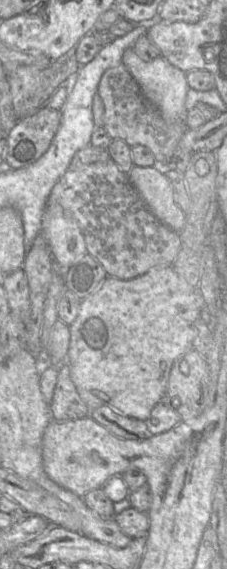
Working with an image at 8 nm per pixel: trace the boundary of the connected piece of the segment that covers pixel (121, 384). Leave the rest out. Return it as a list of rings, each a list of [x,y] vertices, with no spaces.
[[[172,265],[153,267],[132,279],[105,278],[92,294],[81,300],[79,313],[69,325],[70,376],[90,410],[109,406],[125,416],[147,420],[166,392],[174,362],[193,348],[198,333],[195,322],[202,316],[203,308],[204,300],[197,287],[190,286]]]

